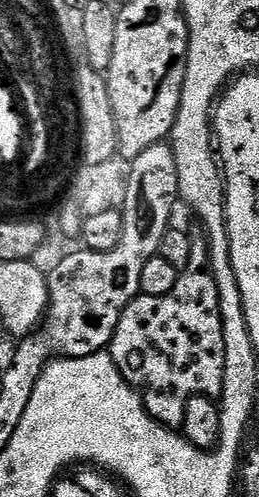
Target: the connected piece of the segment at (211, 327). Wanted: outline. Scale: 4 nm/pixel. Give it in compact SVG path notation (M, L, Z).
M201 228L189 231L192 244L192 260L178 276L176 288L168 296L148 296L139 293L137 298L124 308L120 324L116 324L114 339L110 341L108 352L124 380L142 398L144 408L160 424L171 428L181 427L184 408L188 400L197 394L217 399L224 388L224 320L220 312L220 292L210 269L210 242Z

